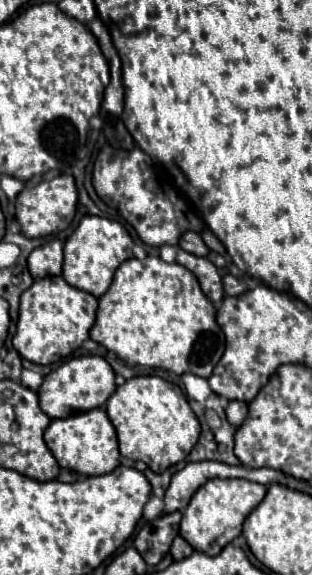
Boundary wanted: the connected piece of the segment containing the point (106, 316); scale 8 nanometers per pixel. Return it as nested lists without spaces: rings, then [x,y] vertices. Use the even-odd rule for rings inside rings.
[[[148,255],[144,261],[132,257],[116,269],[110,289],[98,299],[98,313],[96,323],[90,329],[90,339],[104,345],[108,351],[114,351],[128,365],[140,363],[146,367],[170,369],[178,375],[194,373],[206,379],[224,353],[224,333],[216,323],[216,309],[208,297],[204,297],[194,273],[180,263],[166,263],[154,255]]]

